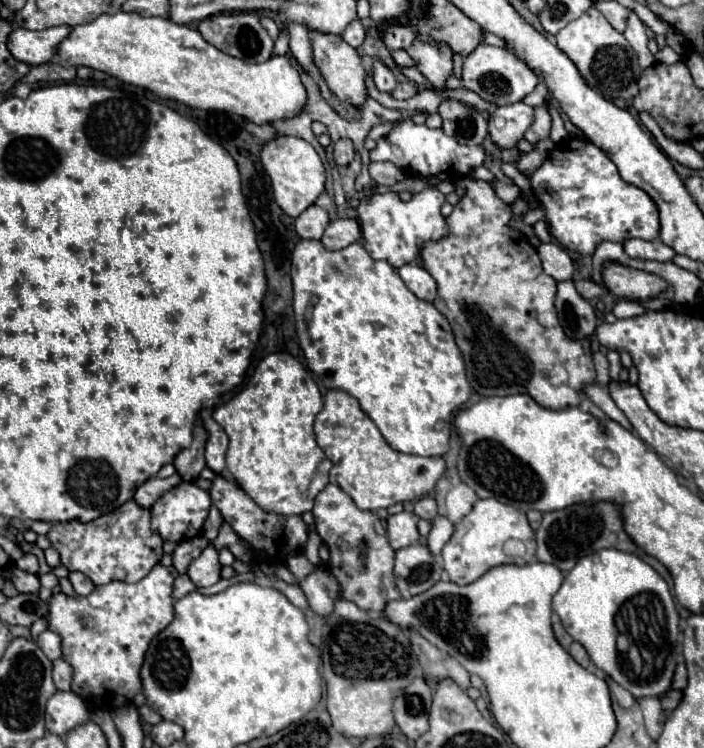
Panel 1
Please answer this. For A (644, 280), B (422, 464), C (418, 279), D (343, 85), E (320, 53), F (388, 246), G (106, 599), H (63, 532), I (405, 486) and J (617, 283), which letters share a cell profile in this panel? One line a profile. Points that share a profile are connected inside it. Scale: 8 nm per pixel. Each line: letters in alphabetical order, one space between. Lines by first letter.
A J
B I
C
D E
F
G
H

